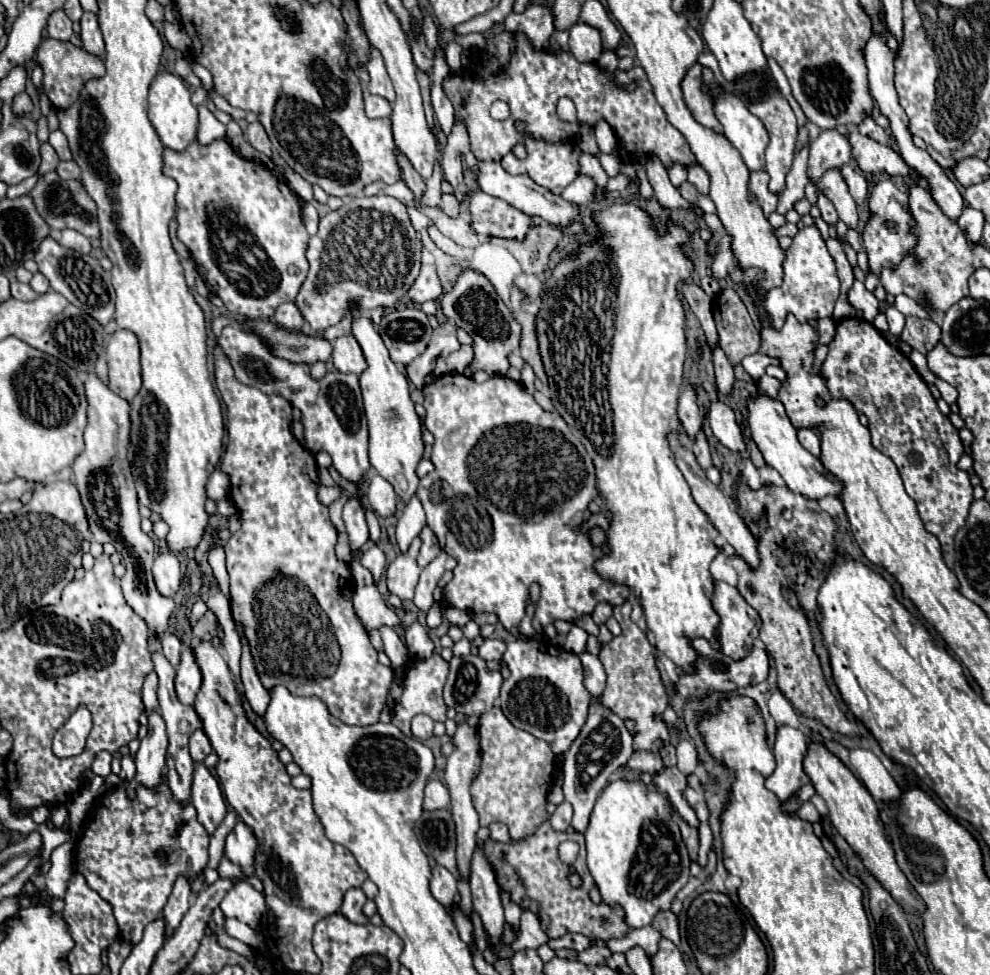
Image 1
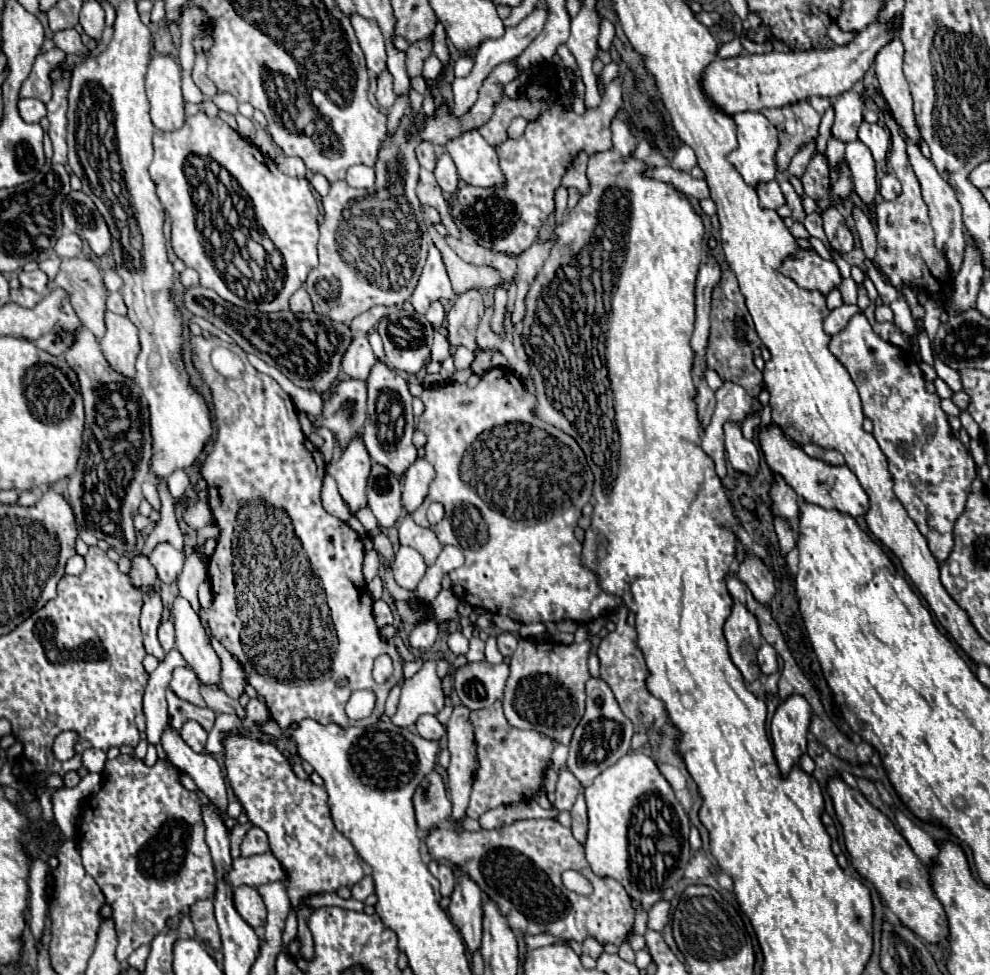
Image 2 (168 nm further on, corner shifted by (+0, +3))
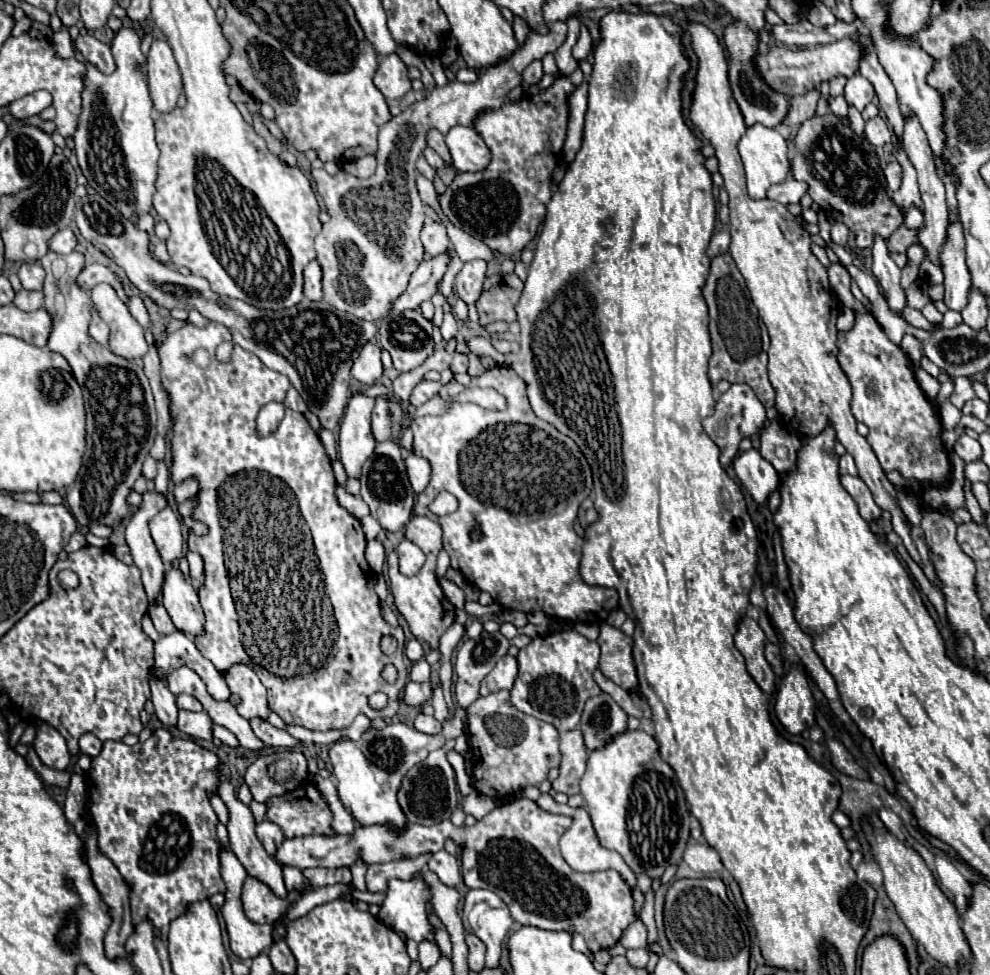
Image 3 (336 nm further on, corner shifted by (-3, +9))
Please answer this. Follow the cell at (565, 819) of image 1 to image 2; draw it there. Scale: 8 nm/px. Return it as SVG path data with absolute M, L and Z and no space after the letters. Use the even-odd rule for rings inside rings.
M563 767L559 771L559 781L557 781L557 789L555 789L555 803L553 803L553 807L557 811L569 811L573 807L577 791L579 791L577 779Z

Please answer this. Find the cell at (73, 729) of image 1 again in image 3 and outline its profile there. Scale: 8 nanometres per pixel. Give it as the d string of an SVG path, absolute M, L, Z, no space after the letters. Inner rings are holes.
M84 733L84 735L80 737L78 745L80 745L80 751L82 751L82 753L86 753L86 755L90 755L90 757L96 757L96 755L100 753L102 741L100 741L94 733Z

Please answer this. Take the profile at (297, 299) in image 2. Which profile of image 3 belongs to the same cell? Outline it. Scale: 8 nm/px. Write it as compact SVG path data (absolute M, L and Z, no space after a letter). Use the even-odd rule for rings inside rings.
M316 259L310 261L304 269L304 295L310 301L322 299L322 267Z

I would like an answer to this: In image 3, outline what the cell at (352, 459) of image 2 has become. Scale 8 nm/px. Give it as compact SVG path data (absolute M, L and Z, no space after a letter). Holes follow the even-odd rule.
M362 391L352 393L340 425L340 461L350 477L360 477L364 459L368 459L376 447L376 439L370 431L372 409L374 397Z

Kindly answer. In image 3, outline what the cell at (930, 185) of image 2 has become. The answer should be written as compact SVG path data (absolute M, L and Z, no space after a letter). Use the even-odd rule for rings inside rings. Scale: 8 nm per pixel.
M960 223L948 225L948 237L940 253L942 271L944 271L944 303L952 311L962 311L968 303L970 275L964 261L964 233Z

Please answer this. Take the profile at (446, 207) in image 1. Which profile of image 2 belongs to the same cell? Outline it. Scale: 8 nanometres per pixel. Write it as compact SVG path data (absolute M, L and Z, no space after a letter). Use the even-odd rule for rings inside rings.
M443 153L443 155L439 157L437 167L435 167L435 177L437 177L439 187L441 187L445 193L451 195L451 193L457 191L457 181L459 181L457 169L455 169L455 165L453 165L453 159L451 159L447 153Z

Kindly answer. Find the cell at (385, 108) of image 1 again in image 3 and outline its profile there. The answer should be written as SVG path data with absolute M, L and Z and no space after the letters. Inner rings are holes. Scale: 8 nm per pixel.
M396 53L380 61L374 77L374 85L382 91L386 99L402 99L412 89L408 79L408 69Z

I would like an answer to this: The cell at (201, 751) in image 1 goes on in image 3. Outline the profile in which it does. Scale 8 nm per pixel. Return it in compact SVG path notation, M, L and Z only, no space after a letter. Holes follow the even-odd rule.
M178 711L178 731L184 735L190 735L194 739L212 739L212 725L214 721L202 711L202 713L194 713L194 711Z

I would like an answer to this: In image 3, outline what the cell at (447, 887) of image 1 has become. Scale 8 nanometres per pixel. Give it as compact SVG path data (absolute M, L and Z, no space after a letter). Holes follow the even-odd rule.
M440 849L436 851L430 861L428 861L428 869L434 871L442 883L446 883L448 887L456 887L462 881L462 873L460 873L460 863L454 855L450 855L448 851Z

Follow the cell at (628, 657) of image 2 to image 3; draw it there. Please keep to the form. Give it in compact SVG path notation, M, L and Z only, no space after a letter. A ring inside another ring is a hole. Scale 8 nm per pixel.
M602 623L596 641L602 649L598 665L602 675L626 691L638 689L638 677L632 659L632 637L626 637L620 629Z

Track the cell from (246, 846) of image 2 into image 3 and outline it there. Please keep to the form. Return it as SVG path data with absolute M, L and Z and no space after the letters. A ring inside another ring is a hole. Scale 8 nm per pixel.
M264 819L262 823L256 825L256 837L260 839L260 843L264 845L264 849L266 849L270 855L276 855L278 847L280 847L282 841L286 839L284 833L282 833L282 829L280 829L276 823L268 821L268 819Z

